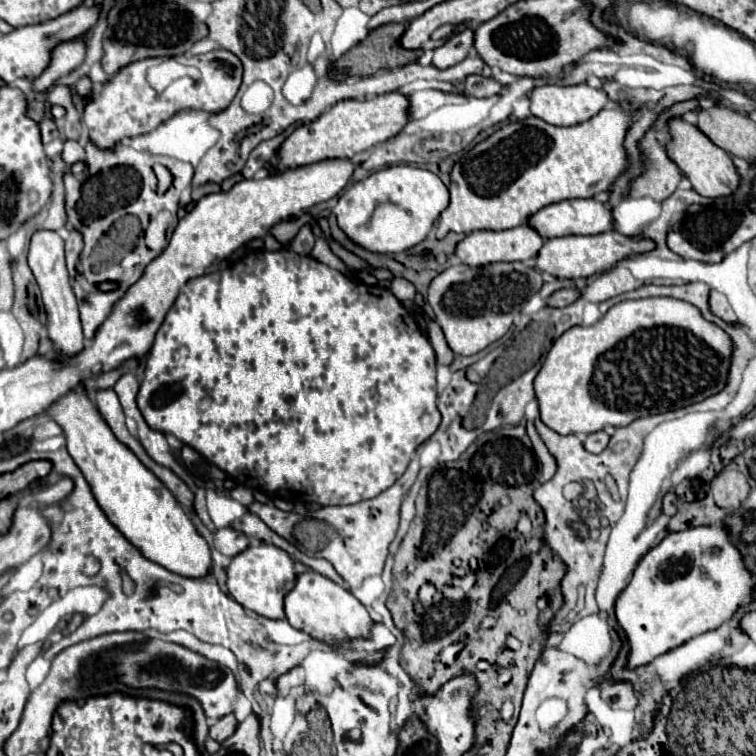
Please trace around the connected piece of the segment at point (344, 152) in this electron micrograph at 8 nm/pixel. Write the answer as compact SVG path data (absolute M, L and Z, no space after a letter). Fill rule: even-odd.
M389 91L383 95L377 95L367 101L347 99L339 101L335 107L325 111L319 121L307 123L297 127L281 145L277 153L277 165L275 171L287 169L287 167L301 167L309 163L317 163L323 159L345 159L355 157L357 153L371 149L377 143L383 143L397 135L407 123L409 123L409 99L407 95L399 91ZM379 133L379 139L377 139Z

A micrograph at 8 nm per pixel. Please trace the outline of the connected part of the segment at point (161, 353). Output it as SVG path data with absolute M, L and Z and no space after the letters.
M289 249L249 253L223 271L191 279L181 289L147 355L137 407L151 429L171 433L181 443L191 445L239 485L261 489L291 503L319 505L351 505L389 489L405 473L415 449L429 439L441 423L435 391L435 351L417 325L415 313L405 309L389 289L367 287L361 281L347 279L343 273L313 257L297 255Z

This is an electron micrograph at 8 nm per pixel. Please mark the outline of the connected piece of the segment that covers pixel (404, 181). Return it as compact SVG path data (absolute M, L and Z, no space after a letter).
M393 165L357 181L339 197L333 213L347 237L361 247L375 253L399 253L419 245L447 205L449 189L435 173L411 165Z

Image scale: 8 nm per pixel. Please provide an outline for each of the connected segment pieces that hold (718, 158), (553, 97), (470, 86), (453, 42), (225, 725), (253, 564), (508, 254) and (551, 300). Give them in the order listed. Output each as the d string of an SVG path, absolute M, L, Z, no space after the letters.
M673 119L669 123L669 133L673 143L667 145L669 157L681 167L683 175L691 181L693 189L703 195L703 197L727 197L733 195L739 189L739 173L737 167L731 161L731 155L717 147L707 135L703 135L695 125L683 121L683 119Z
M587 83L573 87L543 85L531 93L531 113L557 127L579 125L597 115L607 103L607 93Z
M483 75L467 77L463 87L471 97L493 97L503 89L503 85L499 81L495 81L491 77L483 77Z
M465 29L455 33L453 37L447 39L445 45L435 49L435 57L433 57L433 65L439 69L447 69L457 65L459 61L463 61L467 57L467 53L473 49L473 29Z
M225 715L225 717L221 717L217 723L213 723L213 725L211 725L209 737L221 743L221 741L225 741L227 737L231 737L231 733L235 733L237 725L239 725L239 723L237 723L235 715Z
M261 543L257 547L251 545L243 553L235 555L231 565L227 567L229 593L245 609L249 609L261 617L285 619L283 597L295 587L295 577L297 577L295 563L297 561L287 551L283 551L275 545L267 545L267 543Z
M531 225L505 231L475 231L457 245L457 257L471 267L497 261L531 261L543 247L543 241Z
M559 289L559 291L555 291L551 297L547 297L545 305L565 307L565 305L571 305L577 297L579 297L579 291L577 291L577 289Z

